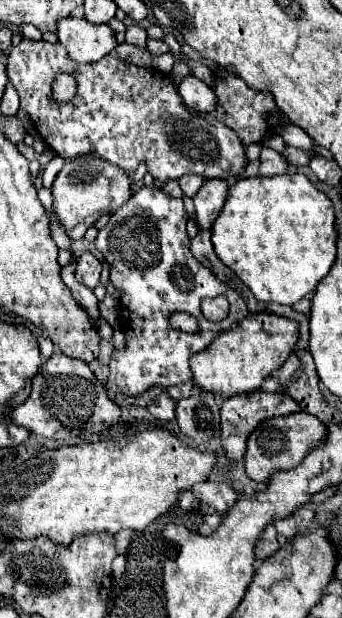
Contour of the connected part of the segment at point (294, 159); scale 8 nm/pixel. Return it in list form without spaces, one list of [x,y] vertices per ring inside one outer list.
[[[285,145],[285,149],[283,149],[281,155],[285,157],[285,161],[287,161],[289,167],[303,167],[303,165],[307,165],[307,159],[309,159],[309,155],[305,151],[289,147],[289,145]]]

